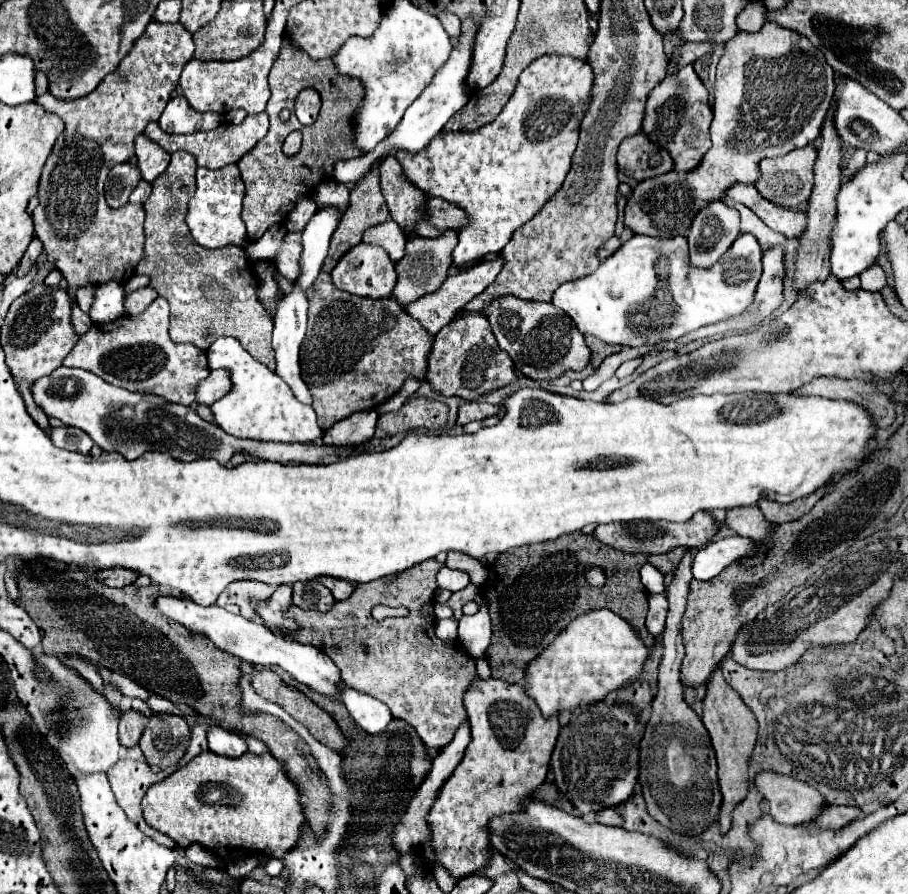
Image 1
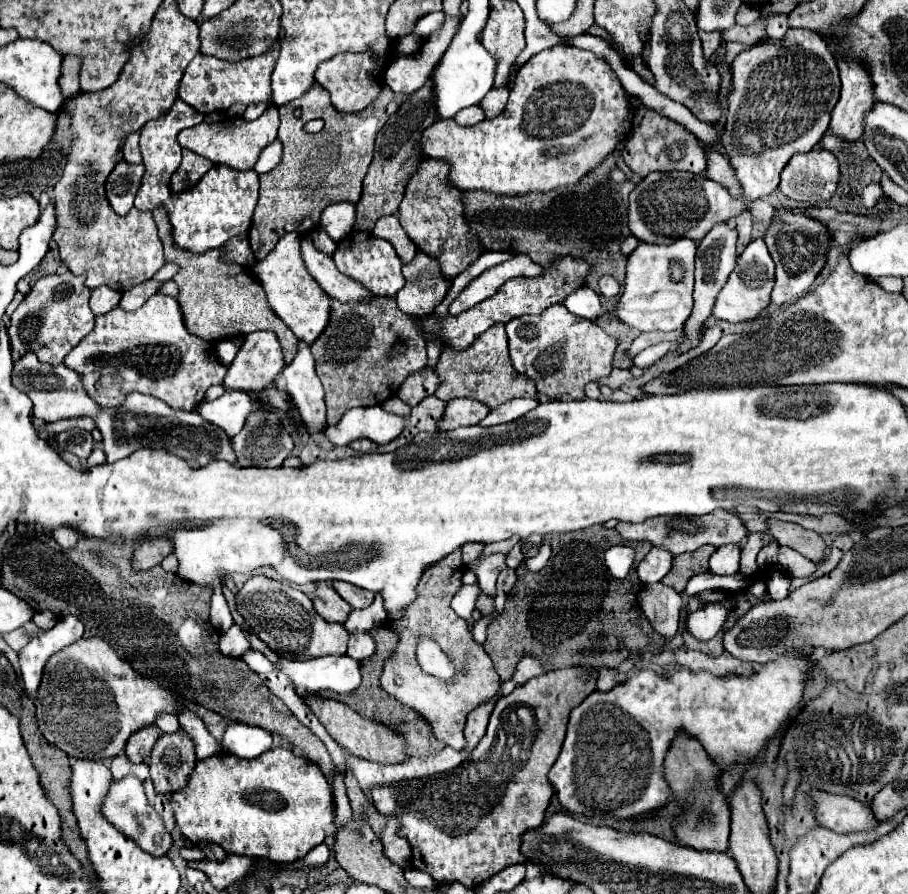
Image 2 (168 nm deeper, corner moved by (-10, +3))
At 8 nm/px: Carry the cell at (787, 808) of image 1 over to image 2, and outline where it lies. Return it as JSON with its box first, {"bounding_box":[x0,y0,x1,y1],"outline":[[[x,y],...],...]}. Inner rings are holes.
{"bounding_box":[811,790,879,832],"outline":[[[811,790],[815,800],[815,814],[821,826],[839,832],[865,832],[869,828],[877,828],[879,820],[873,816],[873,810],[869,810],[867,802],[857,802],[849,796],[839,794],[827,794],[819,790]]]}

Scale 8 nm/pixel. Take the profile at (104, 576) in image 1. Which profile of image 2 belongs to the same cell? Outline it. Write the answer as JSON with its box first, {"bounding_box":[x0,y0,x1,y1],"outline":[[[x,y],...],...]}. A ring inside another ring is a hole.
{"bounding_box":[133,538,173,568],"outline":[[[157,538],[157,540],[145,540],[141,546],[137,546],[137,550],[133,552],[133,566],[135,568],[153,568],[157,564],[161,564],[161,560],[173,552],[173,544],[169,544],[169,540],[165,538]]]}

